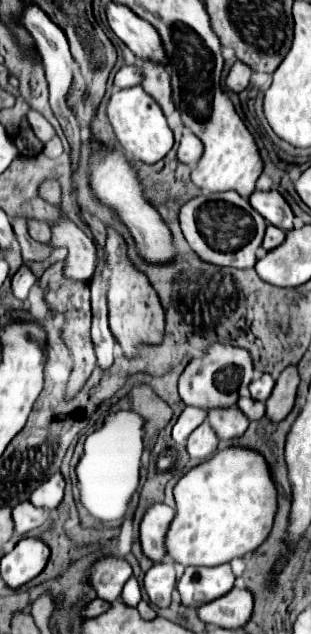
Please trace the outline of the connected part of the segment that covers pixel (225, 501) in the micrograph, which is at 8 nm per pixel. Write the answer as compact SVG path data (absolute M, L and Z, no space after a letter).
M232 445L222 451L216 451L216 455L192 467L176 483L174 499L176 499L176 519L172 521L172 527L166 539L168 557L186 567L188 565L212 567L212 565L230 563L234 557L244 557L246 553L256 551L266 541L276 517L278 489L272 481L272 473L264 455L260 455L256 449L250 449L250 447Z

